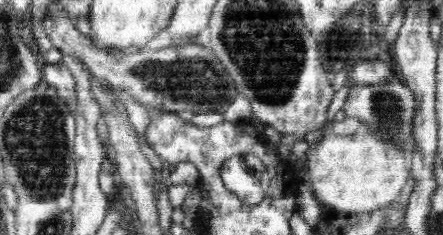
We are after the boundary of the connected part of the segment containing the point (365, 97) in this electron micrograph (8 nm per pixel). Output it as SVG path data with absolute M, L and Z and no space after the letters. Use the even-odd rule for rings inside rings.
M399 71L392 74L392 78L384 78L382 82L376 84L352 86L342 108L346 116L356 117L356 120L360 121L360 132L374 134L381 142L388 142L389 146L404 150L410 162L412 154L418 148L414 124L415 97Z

